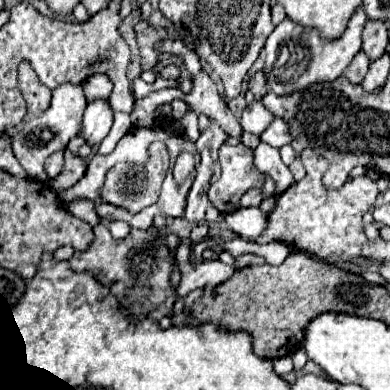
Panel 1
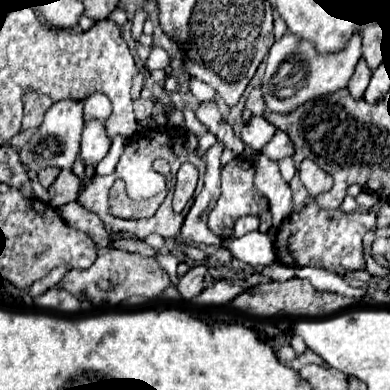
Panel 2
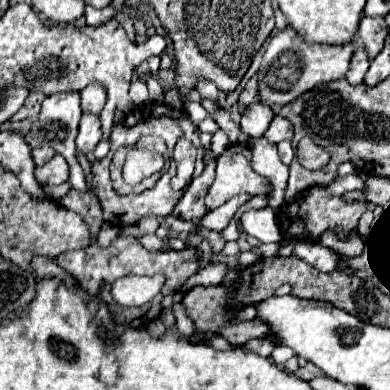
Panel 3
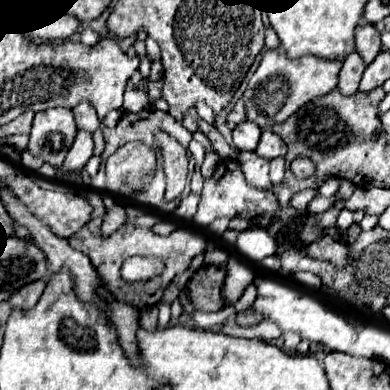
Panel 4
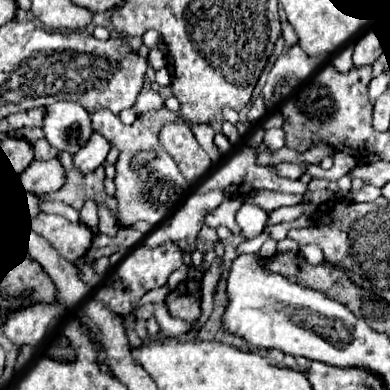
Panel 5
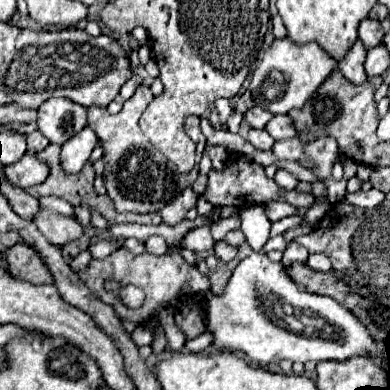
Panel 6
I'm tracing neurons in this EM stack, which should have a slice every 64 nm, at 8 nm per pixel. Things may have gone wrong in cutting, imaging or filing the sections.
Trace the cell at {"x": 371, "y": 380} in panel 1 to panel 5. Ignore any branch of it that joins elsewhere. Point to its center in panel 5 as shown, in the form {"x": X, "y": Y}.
{"x": 265, "y": 308}

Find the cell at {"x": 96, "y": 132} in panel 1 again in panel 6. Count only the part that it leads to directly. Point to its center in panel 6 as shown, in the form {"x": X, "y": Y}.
{"x": 76, "y": 154}

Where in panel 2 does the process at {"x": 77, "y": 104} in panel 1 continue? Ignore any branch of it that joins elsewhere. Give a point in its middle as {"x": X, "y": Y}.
{"x": 57, "y": 144}

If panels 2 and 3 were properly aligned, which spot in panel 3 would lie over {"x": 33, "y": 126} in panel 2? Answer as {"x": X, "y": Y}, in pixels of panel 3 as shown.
{"x": 32, "y": 113}

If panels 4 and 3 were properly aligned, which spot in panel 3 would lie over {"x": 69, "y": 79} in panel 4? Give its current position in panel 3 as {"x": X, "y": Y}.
{"x": 77, "y": 65}

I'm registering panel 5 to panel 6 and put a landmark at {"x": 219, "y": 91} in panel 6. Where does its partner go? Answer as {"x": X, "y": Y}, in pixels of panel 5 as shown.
{"x": 231, "y": 102}

